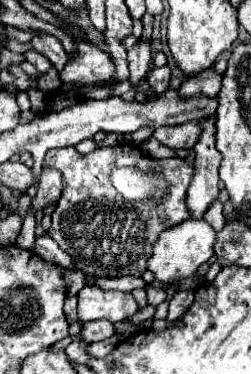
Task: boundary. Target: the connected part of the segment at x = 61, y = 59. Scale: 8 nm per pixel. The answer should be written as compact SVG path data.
M37 32L37 36L33 36L29 44L37 52L41 52L43 56L47 56L57 70L63 70L63 66L67 62L67 52L65 52L65 48L61 46L61 42L55 36L51 36L47 32Z

